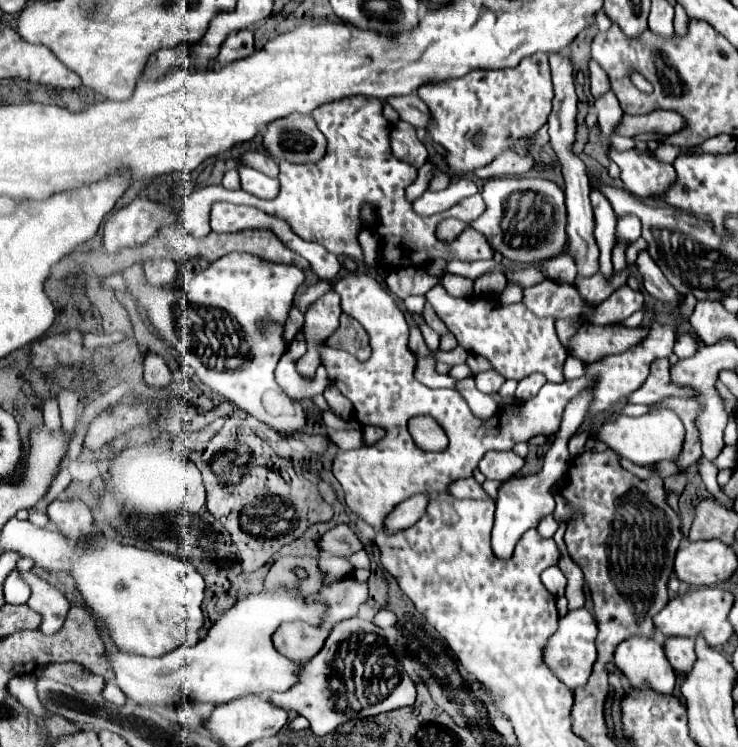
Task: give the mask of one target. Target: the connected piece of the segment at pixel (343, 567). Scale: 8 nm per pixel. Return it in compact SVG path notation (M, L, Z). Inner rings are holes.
M319 557L319 571L323 575L323 585L331 585L351 573L351 563L343 557Z

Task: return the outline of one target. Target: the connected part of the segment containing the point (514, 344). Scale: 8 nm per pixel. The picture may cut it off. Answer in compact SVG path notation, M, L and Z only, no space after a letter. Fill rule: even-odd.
M439 287L439 299L433 299L435 313L447 325L447 329L457 337L459 345L469 353L483 355L491 361L493 369L505 379L523 379L531 373L543 373L547 381L565 381L563 363L565 347L561 345L555 319L535 317L523 303L501 305L497 299L455 299L449 297L445 287ZM439 301L439 303L437 303Z

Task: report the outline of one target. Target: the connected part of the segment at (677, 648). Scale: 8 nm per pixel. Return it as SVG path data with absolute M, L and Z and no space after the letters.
M685 637L667 639L665 641L665 651L667 651L669 663L681 675L687 675L693 669L693 663L697 661L695 641L693 639L685 639Z

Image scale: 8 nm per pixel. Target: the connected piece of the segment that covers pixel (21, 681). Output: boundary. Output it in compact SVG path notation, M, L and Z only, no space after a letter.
M27 673L27 675L17 675L13 677L5 691L15 699L19 701L35 719L45 719L47 717L47 709L39 703L37 695L35 695L35 675L33 673Z

